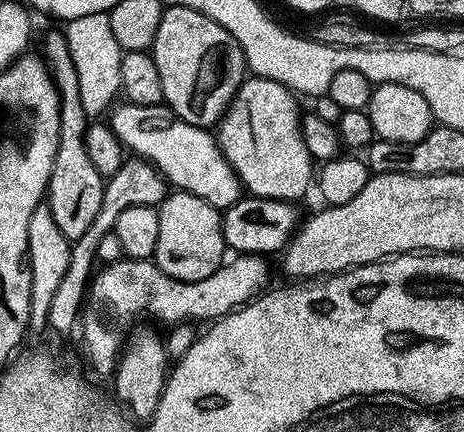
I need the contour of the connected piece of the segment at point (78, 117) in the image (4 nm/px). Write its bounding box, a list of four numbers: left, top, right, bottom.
[44,30,106,241]

